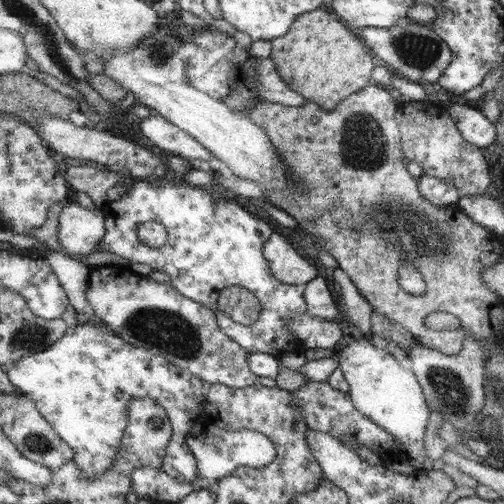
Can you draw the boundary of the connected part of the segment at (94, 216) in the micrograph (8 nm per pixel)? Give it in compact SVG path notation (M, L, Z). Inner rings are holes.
M66 201L60 216L61 244L73 257L97 252L106 233L105 210L87 208L79 202Z

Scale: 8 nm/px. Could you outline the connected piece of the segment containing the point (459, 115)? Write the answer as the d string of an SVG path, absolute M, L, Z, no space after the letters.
M453 103L449 104L447 110L467 142L479 148L494 145L498 138L496 124L491 122L479 108Z

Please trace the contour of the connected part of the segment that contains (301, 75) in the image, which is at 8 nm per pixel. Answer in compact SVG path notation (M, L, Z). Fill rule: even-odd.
M328 7L318 8L298 16L285 36L272 40L272 47L270 57L283 80L293 89L299 91L307 100L315 100L329 111L337 108L342 100L370 85L374 76L374 68L379 63L372 48L365 40L361 40L357 36L357 31L345 25L340 16L333 13Z

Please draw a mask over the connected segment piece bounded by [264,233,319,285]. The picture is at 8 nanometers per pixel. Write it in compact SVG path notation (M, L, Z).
M281 234L270 236L264 246L264 255L274 275L285 284L307 284L319 276L317 267L293 248L293 241Z

